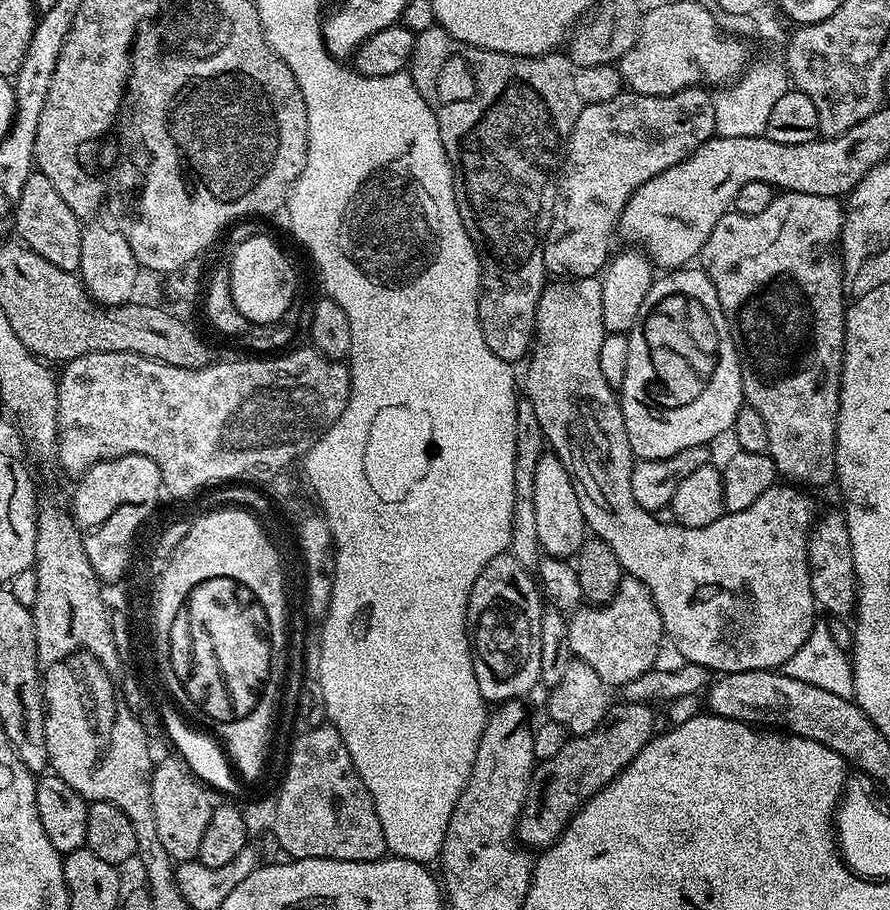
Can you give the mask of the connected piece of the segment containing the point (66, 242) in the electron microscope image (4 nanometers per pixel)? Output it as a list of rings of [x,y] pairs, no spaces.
[[[34,170],[30,178],[26,178],[26,186],[22,186],[22,198],[16,203],[14,232],[17,232],[19,243],[34,250],[46,262],[58,266],[63,272],[76,272],[81,257],[82,220],[70,210],[70,206],[62,199],[62,194],[54,190],[54,182],[46,178],[39,170]]]

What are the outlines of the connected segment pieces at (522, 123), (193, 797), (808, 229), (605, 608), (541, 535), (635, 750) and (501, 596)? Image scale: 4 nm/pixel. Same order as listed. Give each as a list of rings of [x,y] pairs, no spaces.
[[[433,26],[416,33],[410,75],[418,94],[422,96],[436,116],[442,134],[442,146],[446,150],[449,162],[452,163],[452,177],[454,178],[454,194],[458,202],[458,214],[462,214],[462,226],[466,226],[470,238],[476,243],[476,251],[480,253],[478,318],[483,337],[486,338],[486,346],[498,358],[516,364],[518,360],[523,361],[527,357],[527,354],[531,351],[532,339],[535,336],[536,311],[546,283],[544,236],[548,232],[548,227],[552,221],[552,211],[556,205],[556,182],[564,150],[568,146],[568,136],[574,130],[574,122],[578,122],[578,114],[582,114],[582,110],[586,110],[586,106],[606,102],[610,98],[620,95],[622,81],[619,67],[611,64],[606,66],[578,66],[578,62],[574,62],[567,54],[507,56],[501,52],[491,52],[485,48],[475,48],[469,44],[463,44],[458,38],[451,36],[445,28]]]
[[[171,755],[152,769],[150,798],[154,802],[154,822],[162,847],[174,862],[195,860],[200,855],[202,834],[206,834],[206,826],[210,826],[214,801],[208,797],[209,789],[193,775],[179,755]]]
[[[781,191],[779,194],[773,195],[770,206],[766,206],[766,210],[762,210],[762,214],[747,216],[735,210],[725,212],[722,218],[718,218],[718,226],[714,226],[714,230],[710,230],[710,238],[706,238],[698,257],[699,267],[710,278],[710,282],[714,286],[714,294],[718,294],[722,314],[732,332],[732,341],[736,343],[747,407],[758,410],[758,414],[766,421],[766,434],[770,437],[767,453],[771,456],[777,473],[785,481],[796,486],[809,484],[812,488],[820,488],[823,484],[831,485],[836,474],[836,427],[838,426],[838,406],[840,405],[840,375],[844,361],[844,310],[846,307],[844,265],[839,247],[840,232],[844,228],[845,211],[845,205],[835,196]]]
[[[625,575],[621,579],[614,598],[608,604],[581,606],[567,617],[566,623],[569,653],[575,659],[586,662],[586,666],[590,666],[590,670],[594,670],[598,678],[602,678],[605,686],[613,686],[612,684],[631,686],[634,678],[652,671],[659,661],[656,659],[660,656],[660,643],[665,643],[666,640],[662,614],[658,614],[658,606],[654,606],[650,590],[641,580],[630,575]]]
[[[546,454],[534,470],[534,514],[538,525],[538,542],[544,556],[575,557],[586,539],[586,525],[578,494],[574,490],[568,465],[559,455]]]
[[[621,702],[609,711],[599,728],[585,736],[571,737],[558,754],[535,765],[528,798],[516,824],[516,839],[521,845],[535,850],[549,848],[564,833],[576,809],[602,791],[639,754],[654,735],[650,709],[648,704]]]
[[[505,550],[486,562],[468,599],[468,632],[472,641],[474,678],[478,678],[478,690],[485,701],[524,698],[535,684],[541,683],[544,610],[537,577],[526,571],[511,551]]]

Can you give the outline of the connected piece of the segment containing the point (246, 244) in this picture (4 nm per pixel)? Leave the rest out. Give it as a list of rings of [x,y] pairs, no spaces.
[[[248,236],[232,252],[232,260],[227,261],[230,270],[230,294],[234,298],[234,306],[242,313],[242,318],[248,320],[249,325],[269,324],[278,322],[288,308],[293,307],[296,296],[296,272],[288,261],[288,256],[278,248],[268,236]]]

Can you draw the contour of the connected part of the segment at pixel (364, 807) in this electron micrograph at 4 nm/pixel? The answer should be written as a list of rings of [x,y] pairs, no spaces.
[[[327,722],[318,728],[303,729],[299,734],[301,736],[288,752],[288,769],[276,796],[276,817],[270,820],[270,832],[279,851],[294,860],[330,858],[337,862],[371,862],[381,859],[388,852],[382,822],[376,813],[372,795],[366,790],[350,758],[348,744],[342,742],[342,734],[338,734],[338,730]]]

